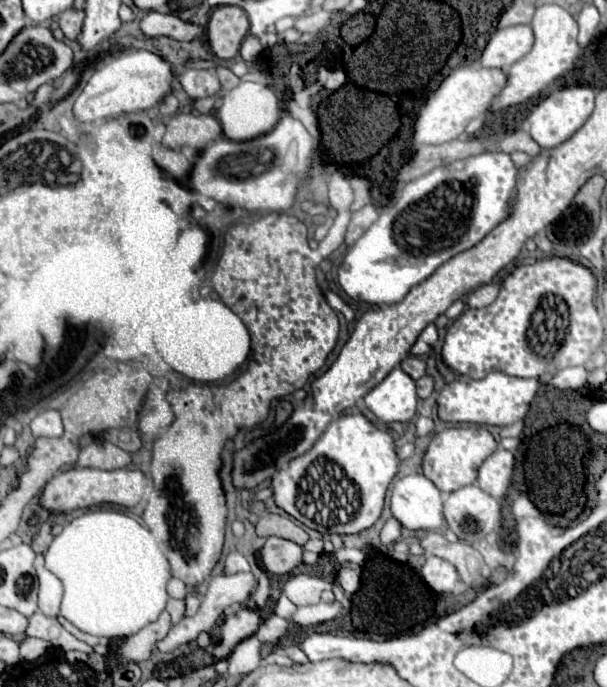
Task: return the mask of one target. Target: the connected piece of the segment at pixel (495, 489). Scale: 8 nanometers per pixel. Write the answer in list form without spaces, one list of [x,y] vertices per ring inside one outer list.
[[[498,448],[480,466],[478,486],[484,492],[492,494],[496,500],[502,500],[506,490],[508,490],[508,486],[510,486],[512,470],[514,470],[514,456],[512,456],[512,452],[504,450],[504,448]]]

